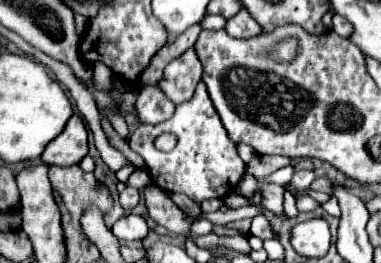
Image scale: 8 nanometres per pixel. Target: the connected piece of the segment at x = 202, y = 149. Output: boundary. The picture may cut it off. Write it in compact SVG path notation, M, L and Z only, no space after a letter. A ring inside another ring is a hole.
M199 82L193 98L181 106L177 106L173 118L163 122L161 126L139 126L129 138L129 146L133 152L143 156L149 166L151 180L165 192L181 192L187 194L193 202L201 204L203 200L223 198L235 190L239 180L245 174L245 162L237 154L237 146L229 142L221 118L217 118L217 110L207 94L203 82ZM163 132L171 132L179 138L177 146L171 152L161 152L155 148L155 138Z

